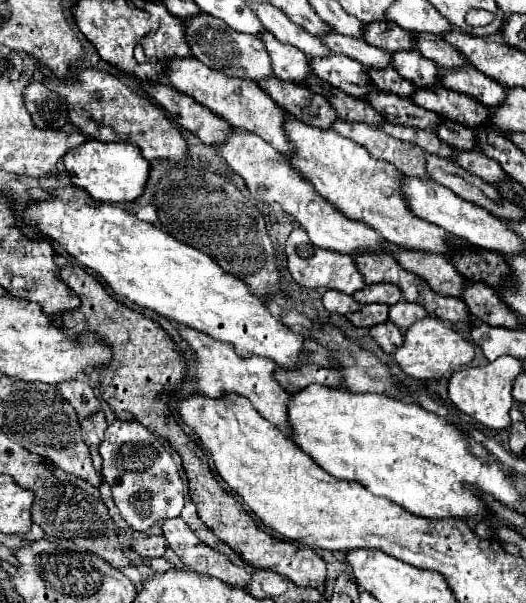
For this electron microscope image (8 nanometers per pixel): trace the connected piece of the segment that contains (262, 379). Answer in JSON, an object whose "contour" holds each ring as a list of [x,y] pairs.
{"contour":[[[181,325],[179,331],[181,339],[185,343],[189,343],[189,347],[197,353],[197,387],[201,393],[205,393],[207,397],[221,397],[225,391],[233,391],[237,395],[247,397],[253,407],[273,425],[277,425],[281,431],[289,429],[289,421],[287,421],[287,401],[289,401],[289,393],[285,393],[279,383],[273,381],[273,371],[275,371],[275,363],[267,357],[249,357],[243,359],[235,353],[235,349],[229,343],[223,341],[215,341],[209,335],[195,331],[191,327]]]}

